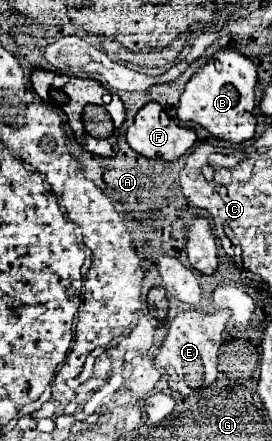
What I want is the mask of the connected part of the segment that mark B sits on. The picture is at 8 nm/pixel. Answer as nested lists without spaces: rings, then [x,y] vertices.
[[[236,49],[218,51],[216,57],[186,83],[178,105],[178,119],[198,123],[210,131],[212,137],[234,145],[250,141],[256,133],[256,83],[256,67],[248,57],[240,55]]]

